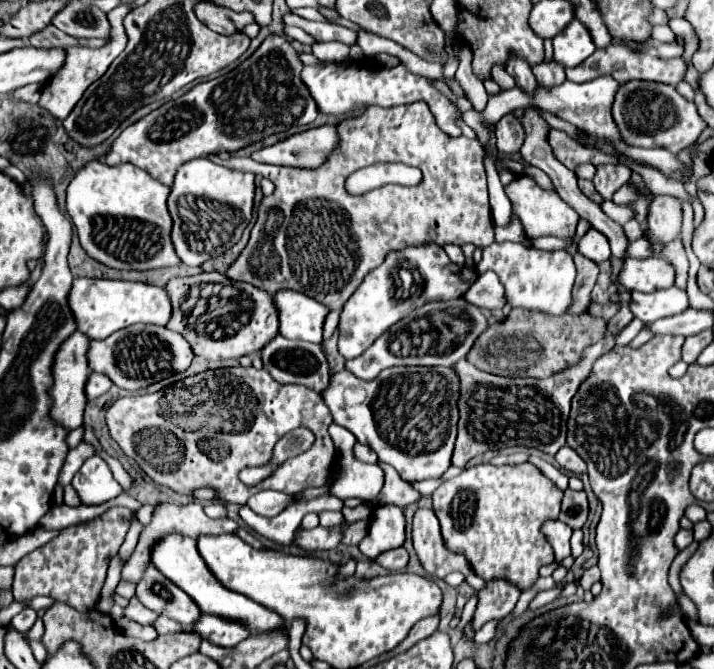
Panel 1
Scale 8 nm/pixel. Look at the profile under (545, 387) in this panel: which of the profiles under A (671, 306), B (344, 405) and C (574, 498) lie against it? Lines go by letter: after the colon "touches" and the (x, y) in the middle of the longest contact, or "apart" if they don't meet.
A: touches (629, 308)
B: touches (458, 412)
C: apart

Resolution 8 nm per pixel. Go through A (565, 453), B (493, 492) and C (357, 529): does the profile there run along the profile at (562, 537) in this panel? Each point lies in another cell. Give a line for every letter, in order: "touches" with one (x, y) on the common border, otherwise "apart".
A: apart
B: touches (545, 537)
C: apart

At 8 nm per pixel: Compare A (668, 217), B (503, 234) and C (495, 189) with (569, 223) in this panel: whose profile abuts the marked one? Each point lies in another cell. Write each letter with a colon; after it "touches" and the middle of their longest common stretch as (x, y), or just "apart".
A: apart
B: touches (521, 224)
C: touches (508, 199)

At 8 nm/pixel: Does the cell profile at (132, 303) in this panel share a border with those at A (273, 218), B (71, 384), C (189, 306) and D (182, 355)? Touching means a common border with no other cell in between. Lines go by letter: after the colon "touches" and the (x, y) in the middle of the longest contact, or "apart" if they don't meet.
A: apart
B: touches (84, 334)
C: touches (170, 304)
D: touches (128, 326)

